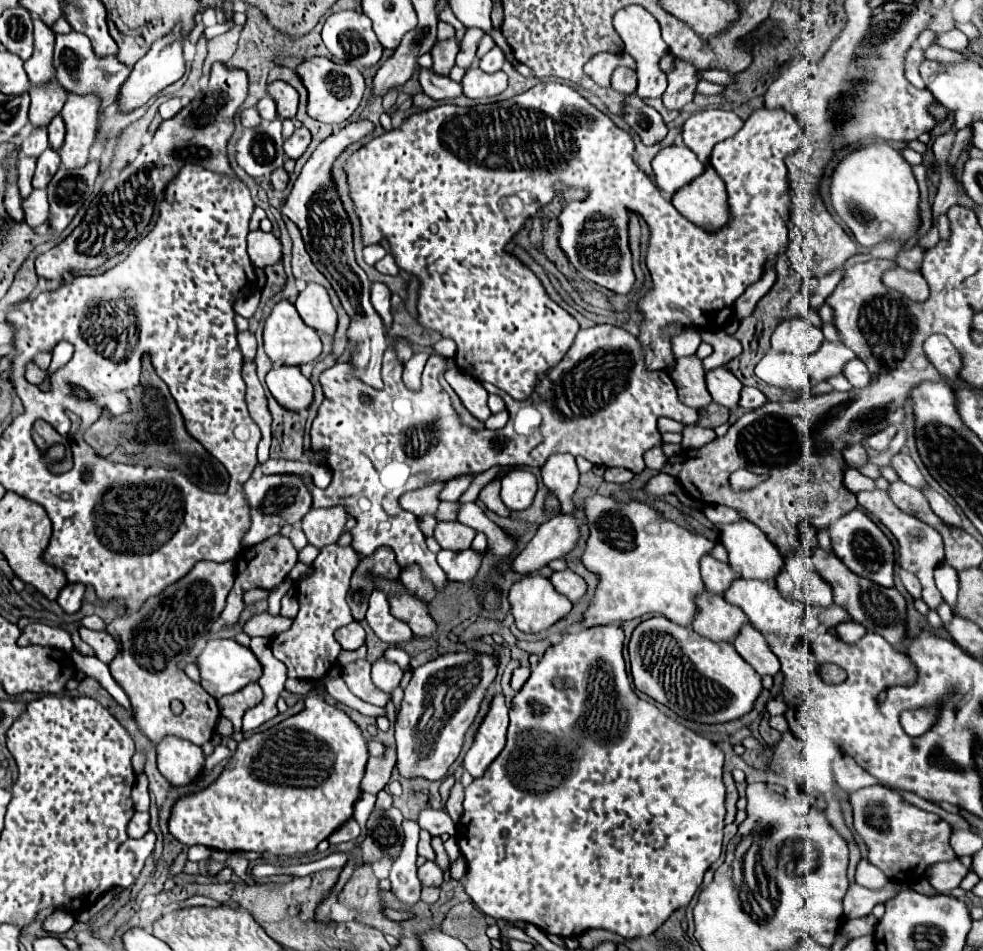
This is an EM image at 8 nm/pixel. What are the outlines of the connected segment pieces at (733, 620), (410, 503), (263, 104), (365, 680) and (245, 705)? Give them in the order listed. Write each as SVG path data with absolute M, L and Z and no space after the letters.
M703 591L695 597L695 603L697 615L693 619L693 629L711 641L731 643L747 623L747 615L735 605L729 605L721 595Z
M433 483L415 491L407 491L399 497L401 509L421 517L421 515L433 515L439 507L439 491L443 489L443 483Z
M265 95L265 97L257 103L257 111L259 111L259 115L261 115L265 121L273 121L273 119L277 117L275 101L273 101L269 95Z
M357 659L351 661L349 665L343 667L343 679L349 687L349 691L359 697L361 701L367 701L377 707L385 707L391 697L387 693L381 693L371 681L371 663L367 659Z
M249 683L245 685L245 689L233 693L233 695L225 695L219 699L219 709L221 715L233 721L235 733L242 730L243 713L251 707L255 707L259 701L263 699L263 691L259 687L259 683Z

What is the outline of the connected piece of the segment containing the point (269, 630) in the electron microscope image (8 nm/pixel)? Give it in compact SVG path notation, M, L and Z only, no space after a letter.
M257 613L257 615L253 615L253 619L249 619L243 625L243 633L247 633L249 637L273 639L273 637L277 637L277 633L287 631L289 625L291 625L291 619L287 619L287 617L273 617L269 613Z

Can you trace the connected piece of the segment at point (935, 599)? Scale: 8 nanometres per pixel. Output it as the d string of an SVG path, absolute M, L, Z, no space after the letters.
M873 489L873 491L863 491L863 493L857 493L857 507L863 509L865 513L869 513L873 517L873 521L881 523L883 527L887 527L891 531L891 535L895 537L897 541L897 563L899 567L911 571L913 575L919 577L921 581L921 597L923 601L931 607L931 609L937 609L939 603L943 601L941 593L937 591L935 587L935 579L933 579L933 571L935 567L943 561L943 541L941 541L941 535L927 523L919 521L917 517L901 511L887 495L887 491L879 491L879 489Z

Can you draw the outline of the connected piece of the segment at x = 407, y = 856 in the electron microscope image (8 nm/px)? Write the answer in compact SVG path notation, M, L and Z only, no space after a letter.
M403 821L405 841L395 865L391 869L391 891L405 905L415 905L421 895L421 883L417 879L417 841L419 841L419 825L417 821Z

